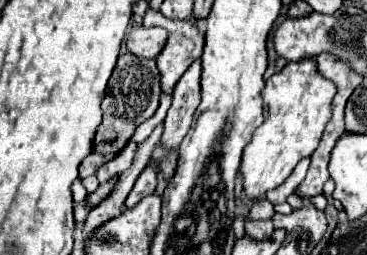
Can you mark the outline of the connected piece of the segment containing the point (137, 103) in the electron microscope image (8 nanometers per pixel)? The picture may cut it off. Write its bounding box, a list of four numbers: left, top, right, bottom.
[93,53,159,155]

